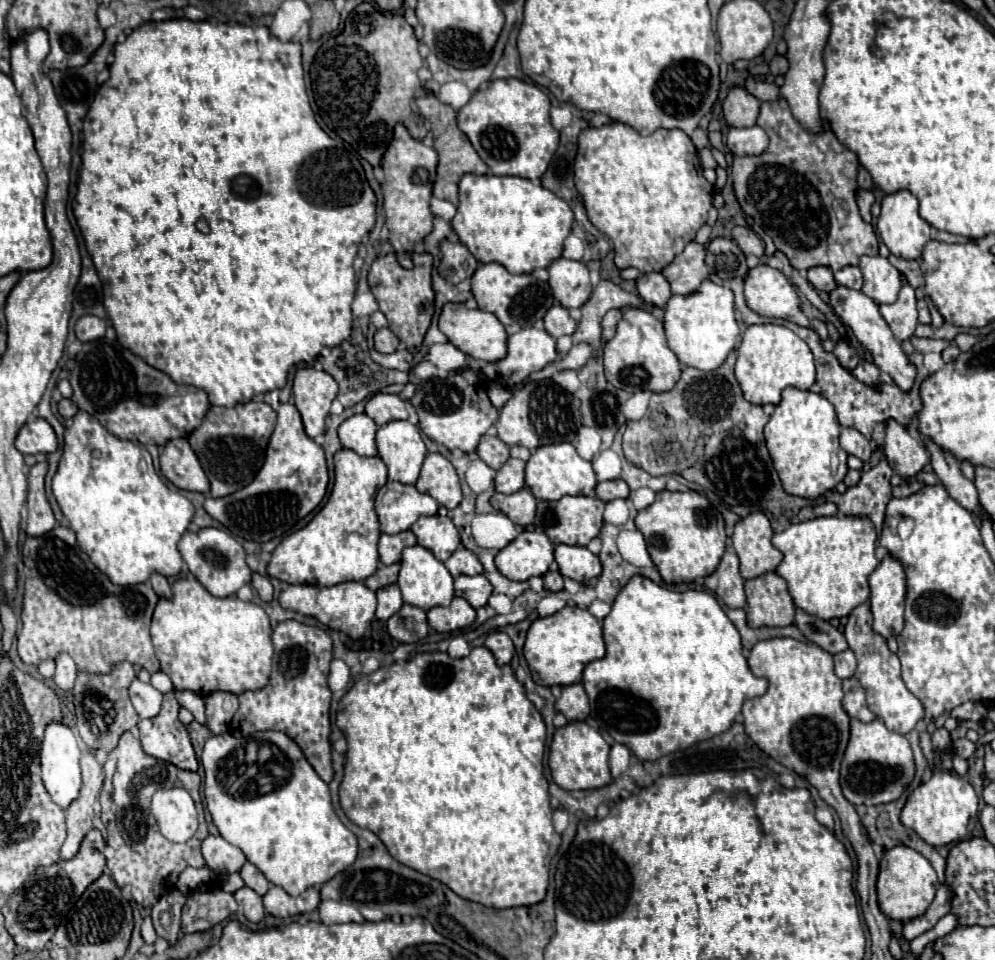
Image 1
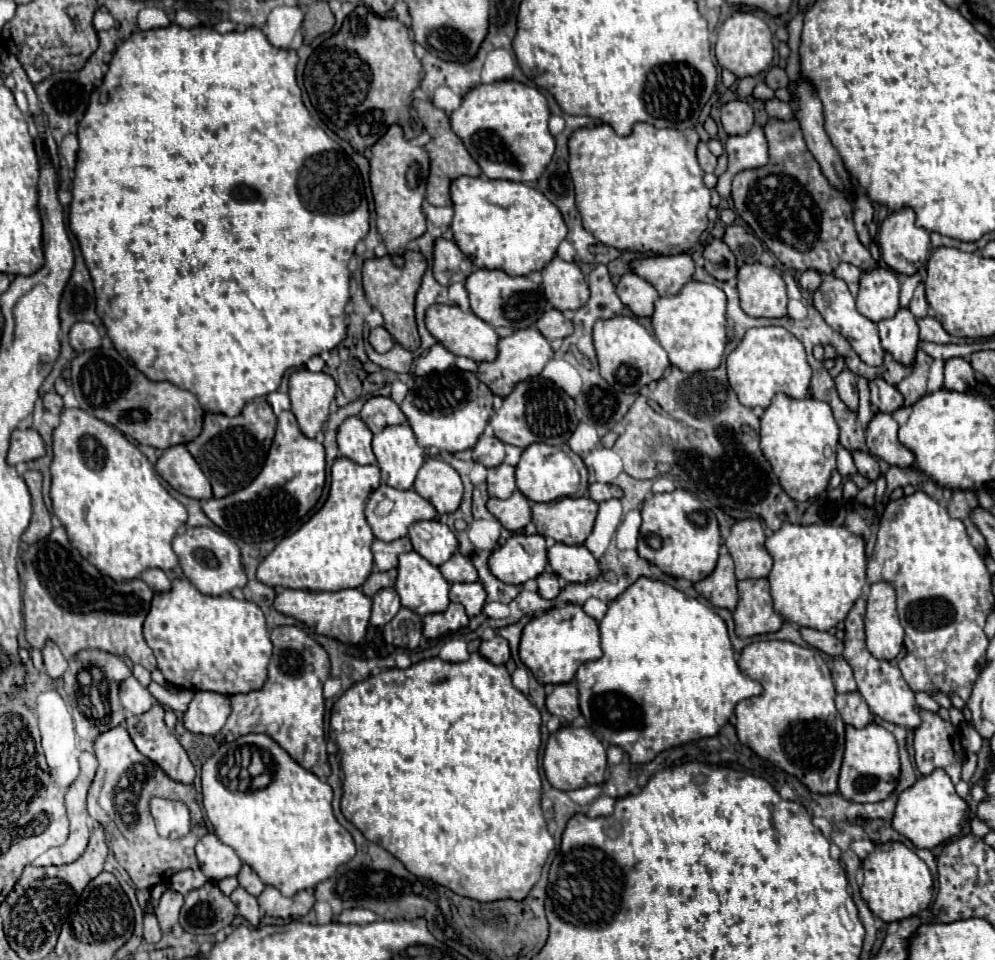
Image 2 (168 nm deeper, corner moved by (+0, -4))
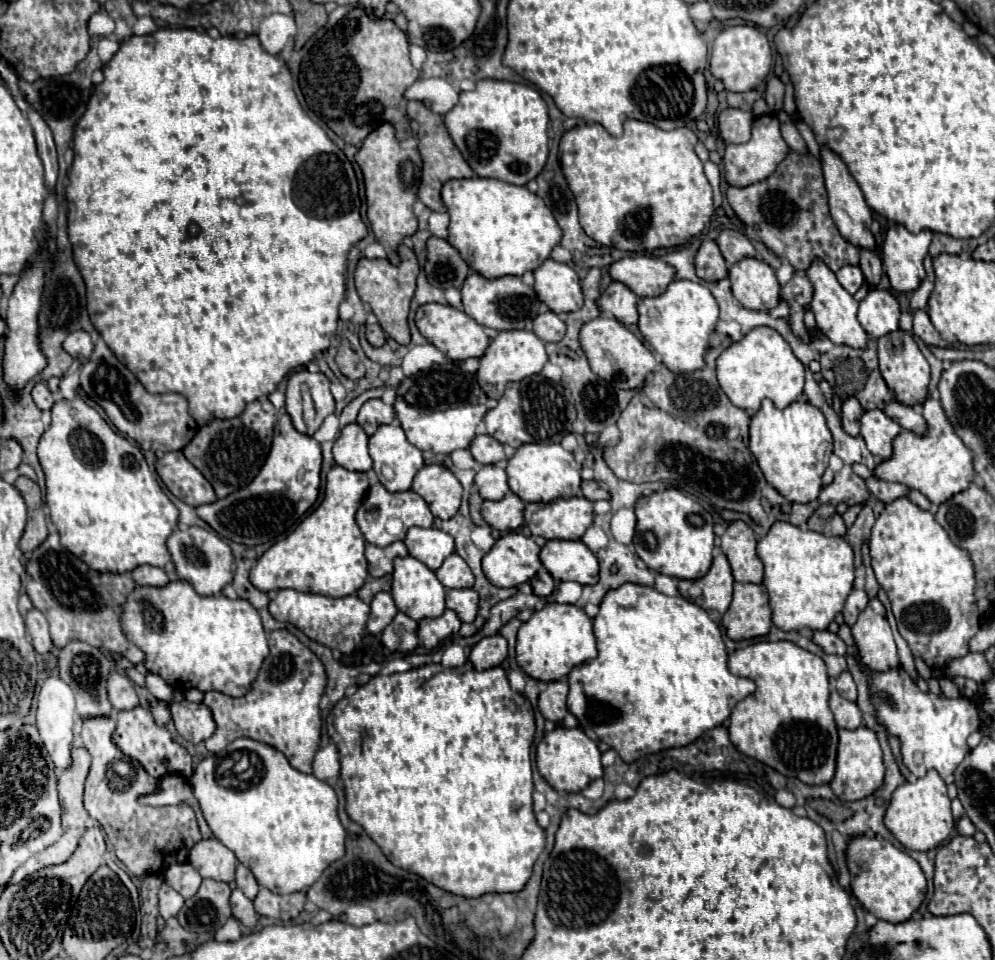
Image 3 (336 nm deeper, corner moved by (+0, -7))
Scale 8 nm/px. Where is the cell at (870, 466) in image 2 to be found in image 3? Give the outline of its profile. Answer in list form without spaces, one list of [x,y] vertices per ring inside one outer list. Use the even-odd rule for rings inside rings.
[[[870,476],[866,480],[866,486],[868,490],[878,498],[882,500],[884,504],[890,504],[892,500],[900,498],[900,496],[906,496],[908,488],[904,484],[898,484],[898,482],[886,482],[886,480],[878,480],[876,476]]]

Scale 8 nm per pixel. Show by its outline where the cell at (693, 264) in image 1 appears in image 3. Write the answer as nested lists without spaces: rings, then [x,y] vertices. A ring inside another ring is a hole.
[[[628,256],[610,266],[610,276],[626,284],[640,298],[660,296],[668,284],[676,280],[676,268],[660,258]]]

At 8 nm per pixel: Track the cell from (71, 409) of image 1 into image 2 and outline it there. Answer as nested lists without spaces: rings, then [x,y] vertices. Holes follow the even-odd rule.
[[[48,391],[48,393],[42,397],[42,401],[44,401],[44,407],[46,407],[50,413],[54,413],[54,415],[60,415],[62,409],[64,409],[62,397],[60,397],[56,391]]]

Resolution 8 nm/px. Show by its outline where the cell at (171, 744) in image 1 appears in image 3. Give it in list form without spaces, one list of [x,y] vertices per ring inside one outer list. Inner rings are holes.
[[[144,706],[118,712],[118,726],[114,732],[114,742],[126,756],[138,760],[146,768],[146,772],[154,778],[162,778],[166,774],[180,774],[184,778],[192,776],[192,758],[186,752],[186,748],[174,742],[172,734],[164,726],[156,724],[152,712]]]

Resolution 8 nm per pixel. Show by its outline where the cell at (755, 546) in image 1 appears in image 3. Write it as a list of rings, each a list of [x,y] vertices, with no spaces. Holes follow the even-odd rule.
[[[732,522],[720,538],[720,548],[732,566],[736,582],[762,582],[764,564],[756,554],[756,536],[748,524]]]

